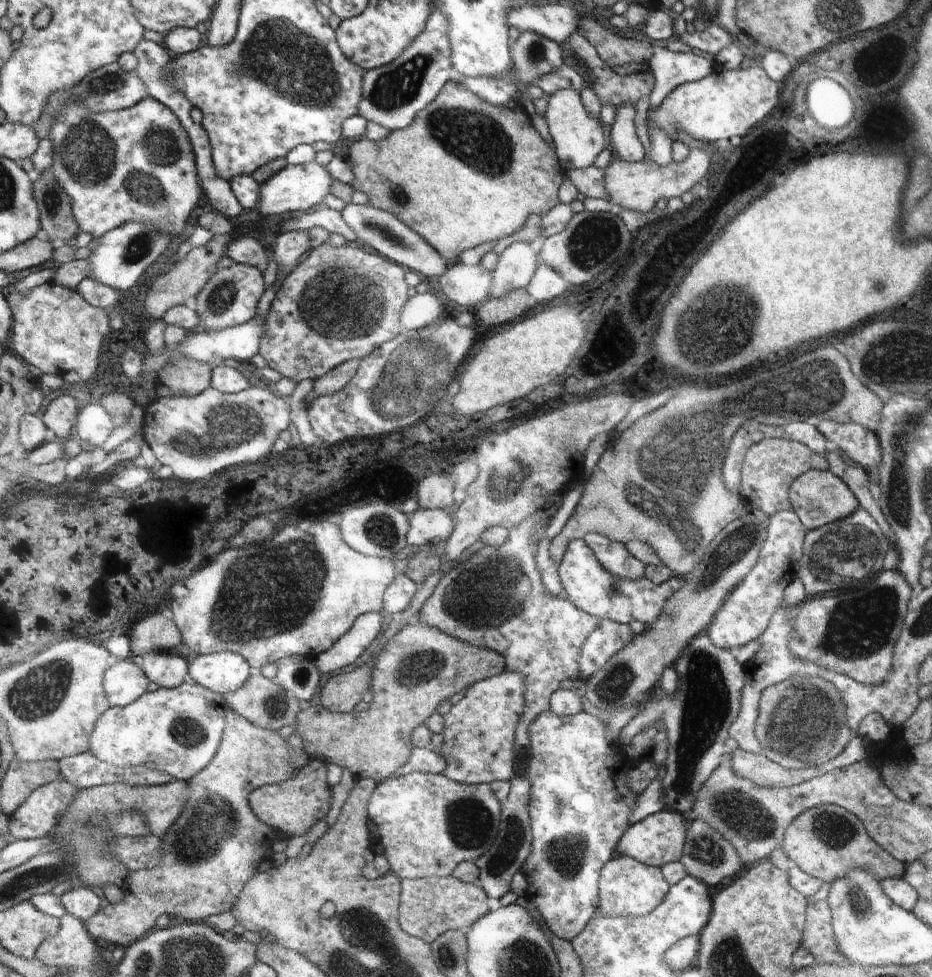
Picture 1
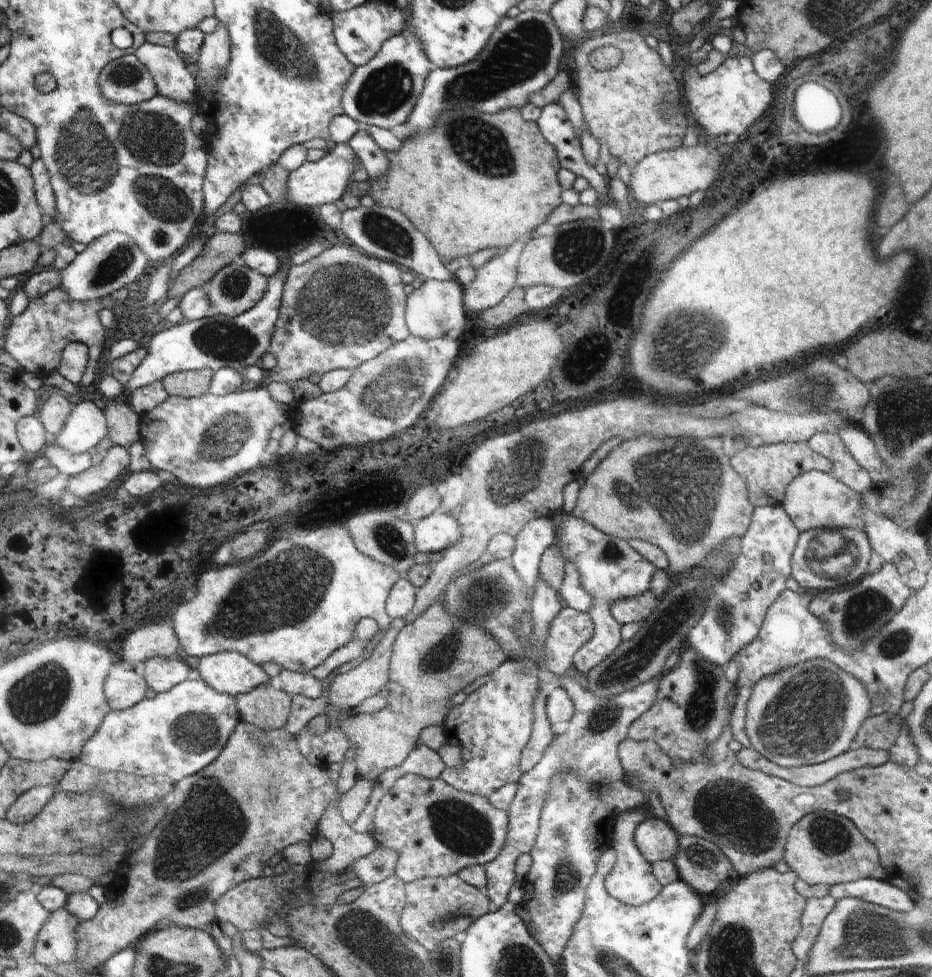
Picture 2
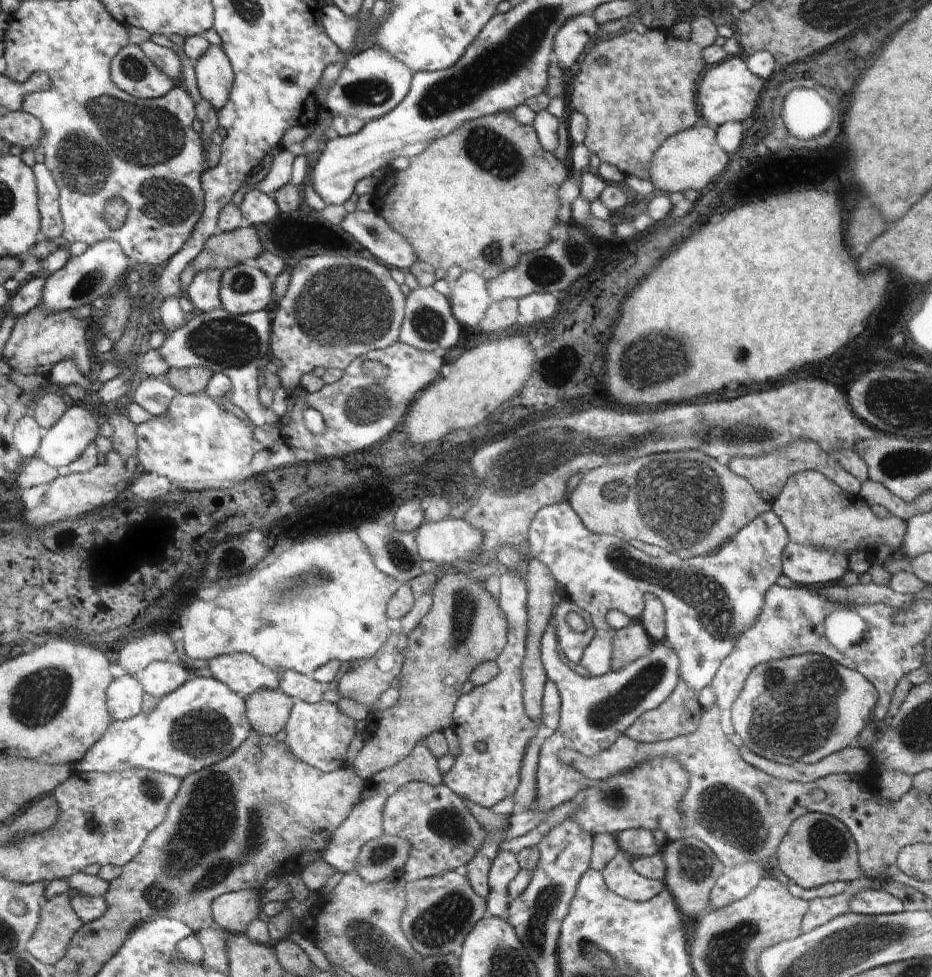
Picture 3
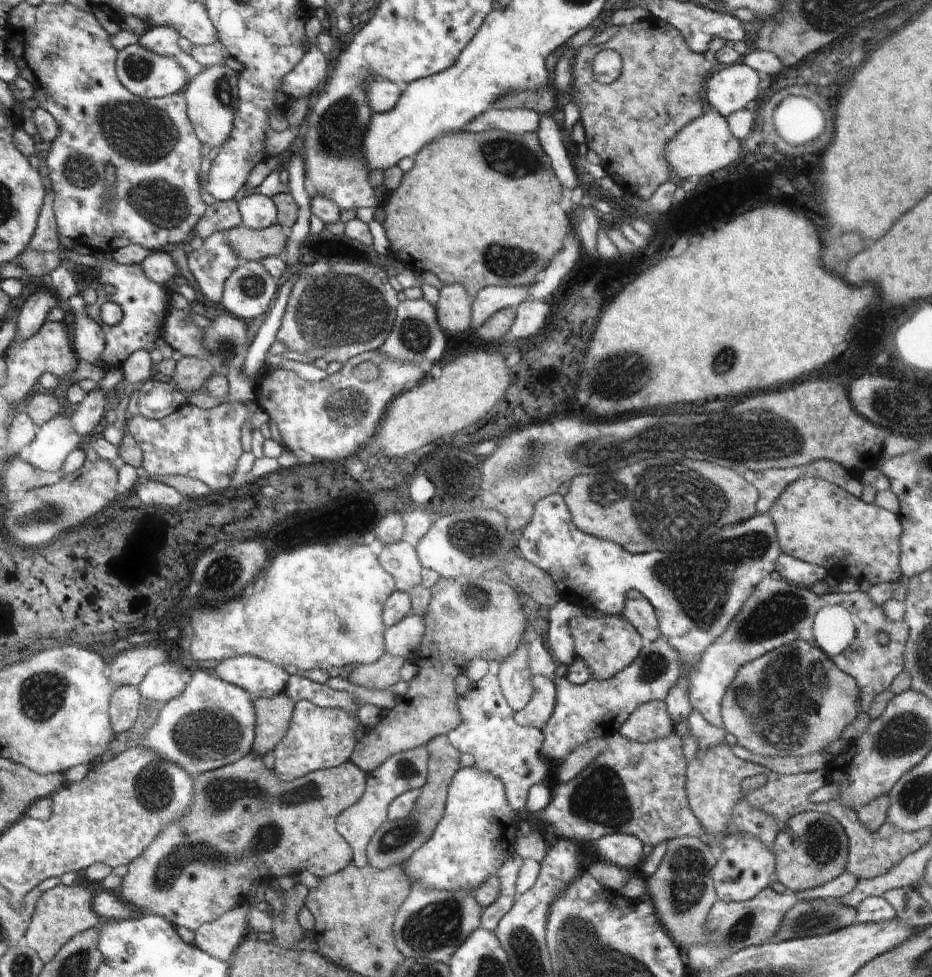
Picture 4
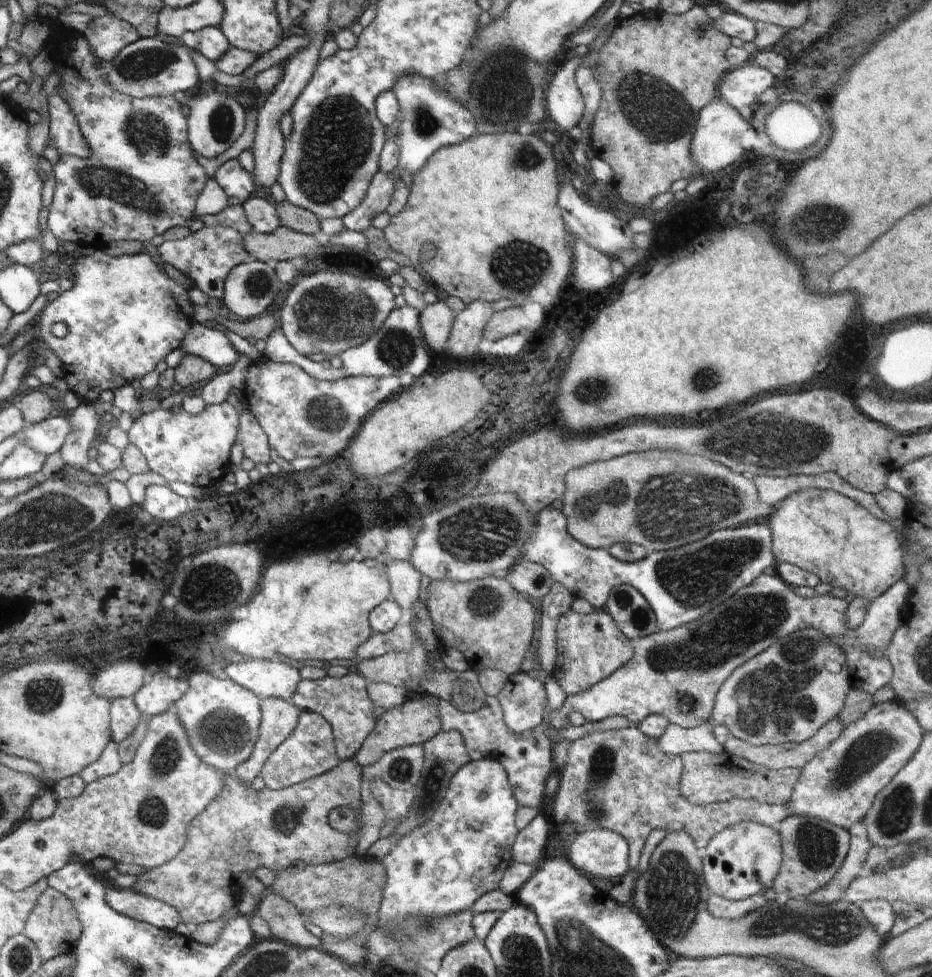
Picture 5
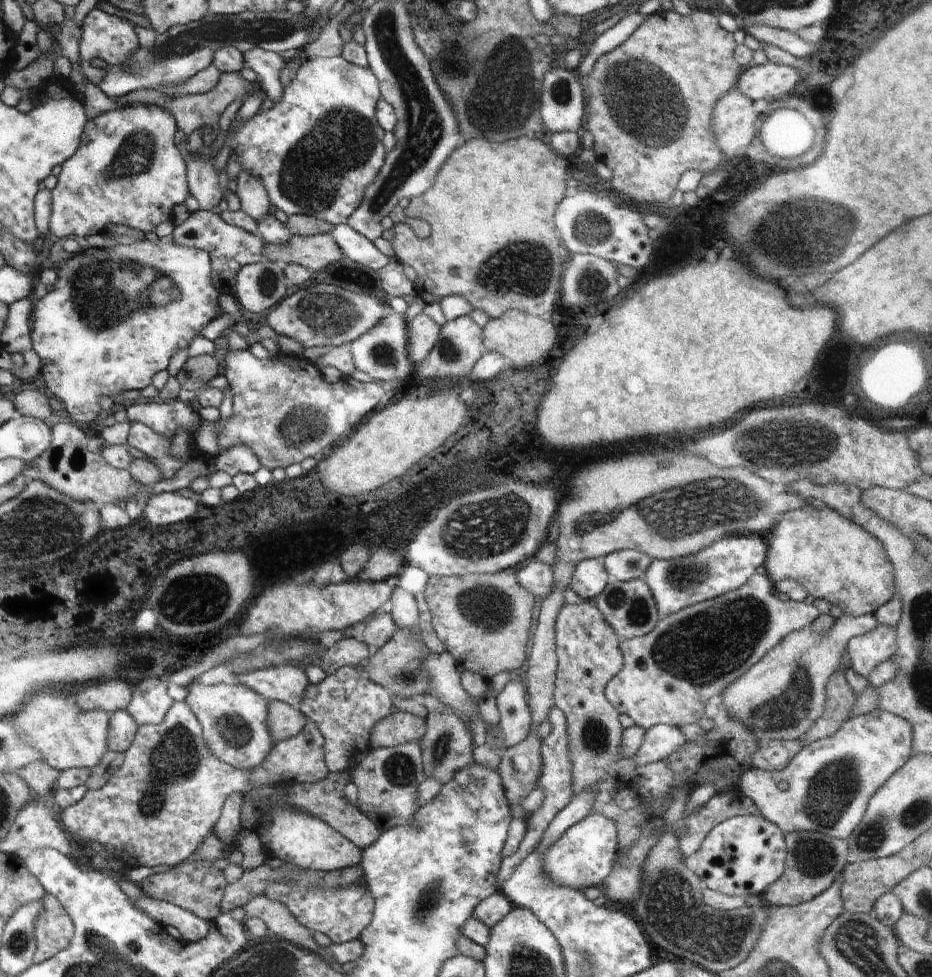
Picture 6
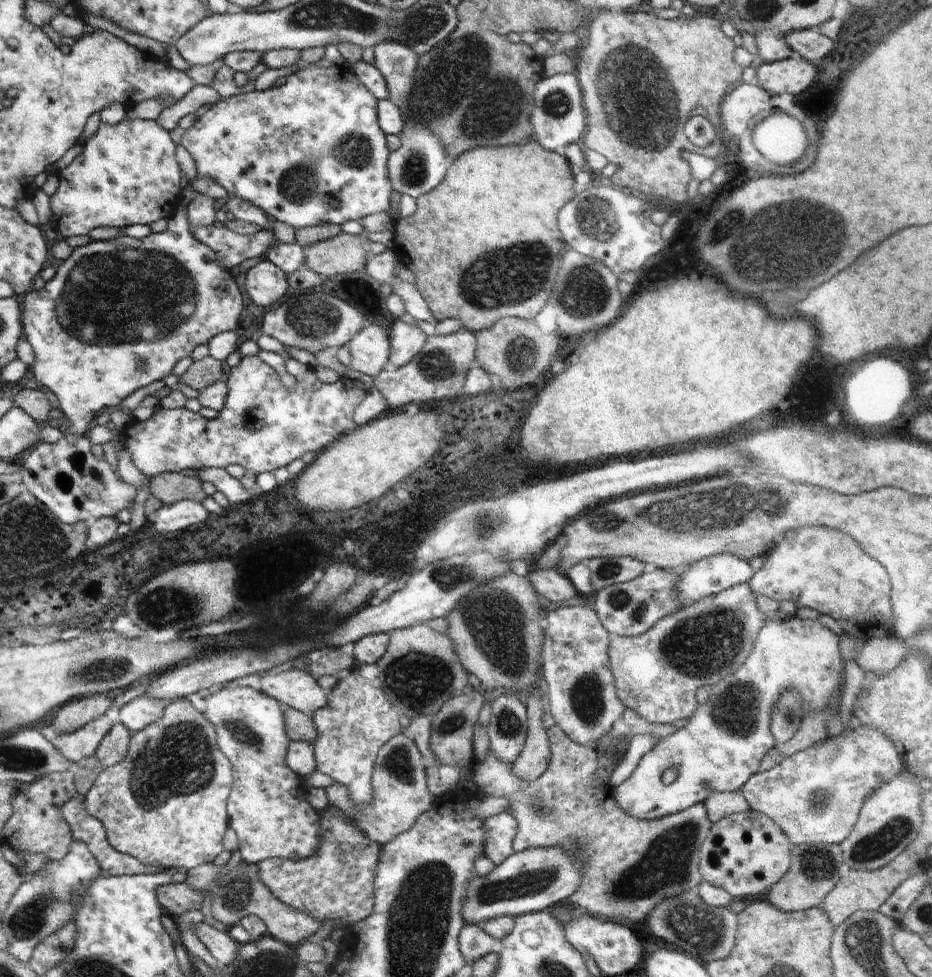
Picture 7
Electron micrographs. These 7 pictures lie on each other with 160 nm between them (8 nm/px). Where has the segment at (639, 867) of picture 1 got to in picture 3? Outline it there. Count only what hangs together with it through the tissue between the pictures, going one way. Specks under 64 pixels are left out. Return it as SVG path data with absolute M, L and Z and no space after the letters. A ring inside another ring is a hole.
M624 851L612 855L610 862L601 870L603 881L618 896L643 903L654 898L665 884L661 880L649 879L636 872L631 860L631 856Z

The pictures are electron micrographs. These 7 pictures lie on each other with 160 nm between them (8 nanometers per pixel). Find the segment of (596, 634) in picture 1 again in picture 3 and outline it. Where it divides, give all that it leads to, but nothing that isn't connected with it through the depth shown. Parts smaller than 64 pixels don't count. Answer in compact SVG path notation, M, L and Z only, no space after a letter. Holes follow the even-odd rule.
M564 500L542 507L535 514L528 533L533 558L550 569L559 586L565 588L566 598L591 616L595 637L584 649L579 664L587 668L594 677L610 672L614 629L606 621L607 614L613 610L621 610L632 620L639 620L645 607L645 594L652 593L662 601L665 608L664 641L674 649L679 658L678 677L697 691L710 684L721 662L736 646L737 638L759 619L767 590L776 584L777 578L783 574L782 553L789 543L789 536L782 521L770 510L756 516L714 554L681 559L665 550L659 557L651 557L616 536L588 530L571 504Z

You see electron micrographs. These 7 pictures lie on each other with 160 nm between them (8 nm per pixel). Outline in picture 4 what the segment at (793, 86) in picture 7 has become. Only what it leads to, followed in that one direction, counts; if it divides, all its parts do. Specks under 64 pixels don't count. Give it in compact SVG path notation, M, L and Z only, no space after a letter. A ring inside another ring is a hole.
M742 61L721 68L706 84L705 102L724 118L746 108L753 108L762 76Z

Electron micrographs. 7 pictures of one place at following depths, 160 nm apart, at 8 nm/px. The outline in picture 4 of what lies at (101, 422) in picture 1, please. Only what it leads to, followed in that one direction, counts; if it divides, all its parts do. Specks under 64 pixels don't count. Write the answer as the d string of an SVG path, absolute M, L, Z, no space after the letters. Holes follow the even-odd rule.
M66 410L39 426L36 431L34 440L20 457L45 471L60 471L66 457L78 449L84 438L75 431Z

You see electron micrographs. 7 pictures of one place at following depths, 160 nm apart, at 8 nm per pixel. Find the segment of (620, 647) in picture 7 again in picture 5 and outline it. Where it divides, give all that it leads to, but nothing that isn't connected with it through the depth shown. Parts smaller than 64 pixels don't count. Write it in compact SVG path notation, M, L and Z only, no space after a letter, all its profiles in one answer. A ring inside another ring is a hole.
M762 573L752 584L742 587L739 591L736 591L735 595L727 598L724 603L719 604L709 613L705 613L702 619L669 631L657 630L651 635L635 640L633 642L634 654L624 666L615 670L607 679L593 684L585 691L567 696L564 704L559 709L548 711L544 724L549 729L561 731L566 727L572 726L570 719L568 719L568 714L576 710L576 712L580 712L584 716L586 721L593 722L618 715L628 719L634 726L638 725L647 716L659 714L666 715L670 722L684 728L700 726L711 717L716 693L736 668L753 656L765 651L780 637L785 637L796 629L810 627L820 631L824 636L832 639L843 648L853 686L872 695L879 688L891 682L893 668L889 660L872 658L866 648L874 646L885 650L895 630L900 626L900 613L909 595L910 588L907 580L898 580L884 594L870 601L862 624L858 628L852 628L849 627L849 622L845 617L849 603L843 598L828 594L816 594L814 597L803 598L794 593L793 589L778 575L771 576L770 574Z

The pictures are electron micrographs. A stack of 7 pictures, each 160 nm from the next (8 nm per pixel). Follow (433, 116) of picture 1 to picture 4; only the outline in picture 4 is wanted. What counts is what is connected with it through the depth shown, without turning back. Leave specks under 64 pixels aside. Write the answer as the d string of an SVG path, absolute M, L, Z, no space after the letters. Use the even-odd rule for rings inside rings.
M486 129L482 132L472 132L472 131L460 131L455 133L448 133L447 135L439 136L438 139L434 139L431 143L428 143L422 150L419 150L417 154L414 156L414 165L413 167L404 173L400 185L398 188L393 190L384 189L386 191L391 191L390 196L388 196L388 202L383 205L383 210L385 212L384 218L384 227L387 234L388 242L390 242L390 250L389 254L391 258L394 258L399 262L402 268L408 268L414 272L433 272L445 285L449 285L452 283L460 283L466 287L466 290L469 292L469 295L474 297L475 294L482 290L483 288L490 286L520 286L524 284L528 284L528 282L532 282L534 278L536 278L536 274L540 274L540 272L544 272L544 270L548 267L549 262L554 256L555 252L558 252L562 248L562 240L566 238L566 235L570 234L570 230L573 224L573 219L571 218L571 207L569 198L571 196L571 191L565 191L565 188L561 185L561 182L557 179L555 172L553 171L551 160L548 158L548 155L544 152L542 145L539 141L539 136L535 132L525 132L524 134L516 134L509 133L508 131L501 131L498 129Z

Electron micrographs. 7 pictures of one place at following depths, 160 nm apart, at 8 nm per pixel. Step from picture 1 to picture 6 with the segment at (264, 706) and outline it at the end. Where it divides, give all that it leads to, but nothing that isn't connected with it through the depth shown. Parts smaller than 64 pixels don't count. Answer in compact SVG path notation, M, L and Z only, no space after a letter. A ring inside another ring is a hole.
M271 701L267 712L267 728L274 744L302 732L308 719L298 708L282 701ZM233 792L222 805L221 815L218 817L212 832L226 844L234 843L234 838L241 830L240 810L242 810L244 794Z

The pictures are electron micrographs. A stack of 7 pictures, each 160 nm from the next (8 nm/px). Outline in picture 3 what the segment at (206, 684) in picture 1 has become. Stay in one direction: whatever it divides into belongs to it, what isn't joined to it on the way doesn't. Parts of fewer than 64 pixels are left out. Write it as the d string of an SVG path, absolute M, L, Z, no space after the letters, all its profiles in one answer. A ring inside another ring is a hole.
M245 652L217 656L207 662L207 667L212 677L244 698L263 689L276 690L282 682L279 671L274 672Z

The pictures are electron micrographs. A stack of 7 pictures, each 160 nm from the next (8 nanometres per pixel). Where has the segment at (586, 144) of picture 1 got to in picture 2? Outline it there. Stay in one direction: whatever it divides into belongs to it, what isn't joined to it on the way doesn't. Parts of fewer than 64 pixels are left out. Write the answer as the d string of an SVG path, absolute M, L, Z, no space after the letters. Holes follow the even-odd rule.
M553 102L541 109L536 124L547 141L558 150L558 158L564 169L587 179L599 196L598 202L612 203L607 195L607 177L598 173L584 156L581 144L560 102Z

